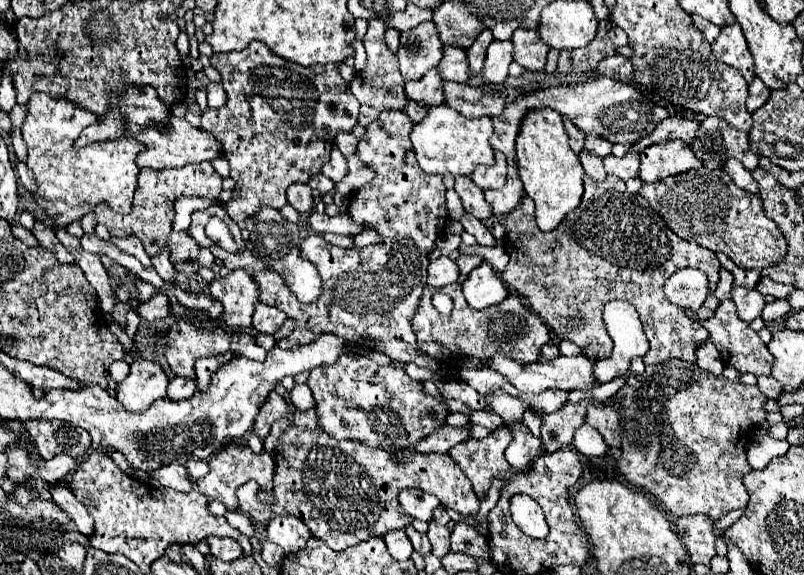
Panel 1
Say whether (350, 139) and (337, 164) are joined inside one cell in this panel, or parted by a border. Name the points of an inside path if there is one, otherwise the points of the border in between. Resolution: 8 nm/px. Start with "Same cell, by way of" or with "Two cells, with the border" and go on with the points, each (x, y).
Two cells, with the border (333, 143), (339, 148), (339, 151), (341, 151), (341, 153), (347, 158)

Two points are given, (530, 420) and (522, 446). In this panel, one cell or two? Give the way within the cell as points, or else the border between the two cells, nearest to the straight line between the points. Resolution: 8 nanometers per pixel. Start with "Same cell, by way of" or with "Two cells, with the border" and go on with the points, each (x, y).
Two cells, with the border (521, 421), (531, 431), (534, 437), (540, 437)

